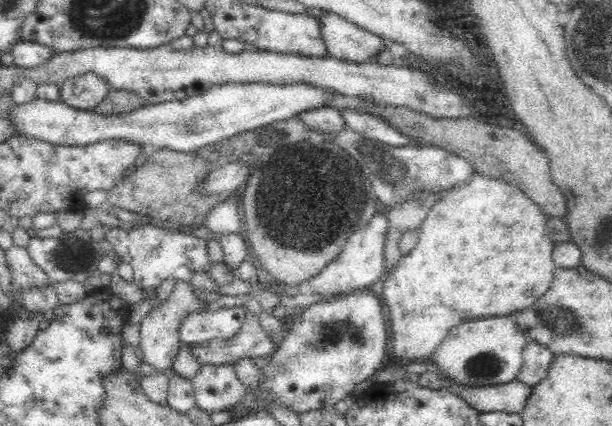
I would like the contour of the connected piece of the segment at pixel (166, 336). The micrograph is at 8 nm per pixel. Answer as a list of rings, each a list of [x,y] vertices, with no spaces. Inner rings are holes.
[[[179,281],[175,285],[175,290],[171,295],[165,297],[167,303],[165,305],[155,305],[152,311],[139,323],[140,327],[140,348],[142,349],[143,359],[145,364],[153,368],[155,373],[167,373],[171,370],[175,361],[176,355],[180,350],[179,341],[179,325],[189,313],[203,312],[208,303],[198,301],[194,295],[191,285]]]

